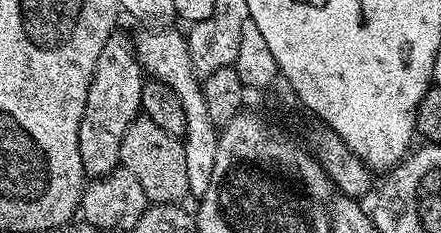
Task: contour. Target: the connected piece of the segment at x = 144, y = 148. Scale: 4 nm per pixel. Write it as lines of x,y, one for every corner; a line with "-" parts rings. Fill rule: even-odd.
145,117
136,118
134,124
125,132
125,140
121,140
122,169
133,172
141,188
145,188
148,203
184,201
189,194
189,176
185,169
185,148
183,142
174,138
165,128
157,128
153,120

